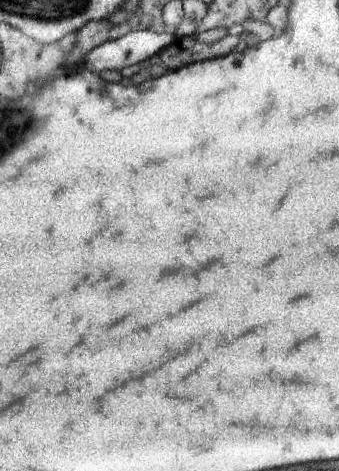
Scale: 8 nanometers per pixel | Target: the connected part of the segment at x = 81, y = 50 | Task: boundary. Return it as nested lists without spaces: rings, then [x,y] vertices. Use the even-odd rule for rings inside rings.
[[[106,21],[90,22],[76,32],[78,36],[77,44],[67,57],[66,68],[60,73],[64,73],[66,69],[81,70],[83,66],[84,56],[91,52],[94,48],[105,44],[109,41],[108,32],[111,30]]]

